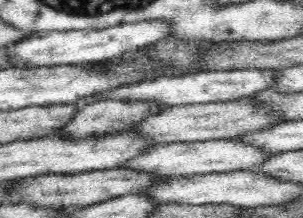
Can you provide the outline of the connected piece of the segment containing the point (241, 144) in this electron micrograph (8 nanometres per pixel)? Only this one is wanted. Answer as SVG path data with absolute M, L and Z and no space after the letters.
M233 139L204 140L197 142L157 143L153 148L147 148L145 154L127 160L119 169L145 171L155 173L159 178L189 176L197 174L223 173L233 171L253 171L271 156L272 152L261 147L255 147L245 141Z

